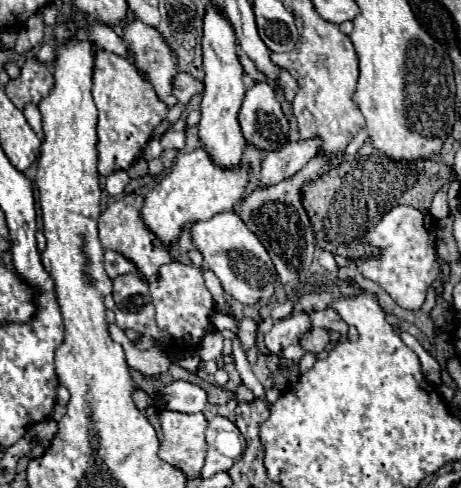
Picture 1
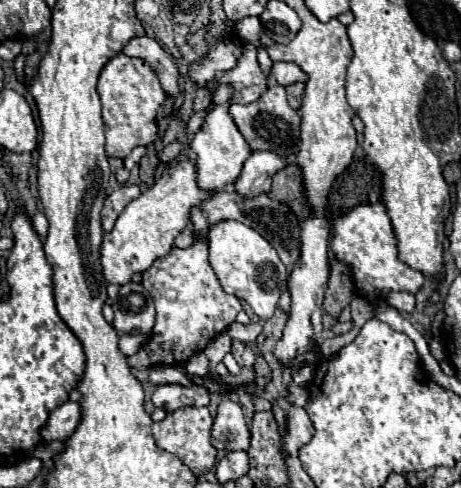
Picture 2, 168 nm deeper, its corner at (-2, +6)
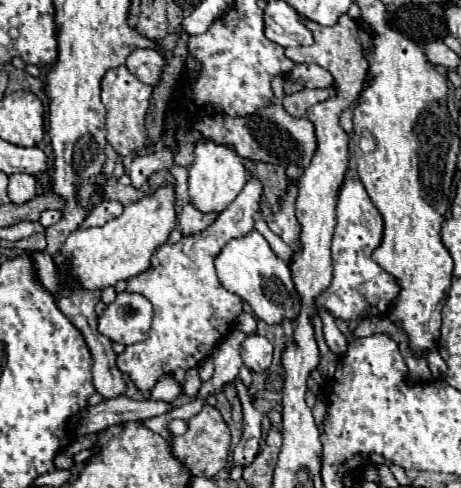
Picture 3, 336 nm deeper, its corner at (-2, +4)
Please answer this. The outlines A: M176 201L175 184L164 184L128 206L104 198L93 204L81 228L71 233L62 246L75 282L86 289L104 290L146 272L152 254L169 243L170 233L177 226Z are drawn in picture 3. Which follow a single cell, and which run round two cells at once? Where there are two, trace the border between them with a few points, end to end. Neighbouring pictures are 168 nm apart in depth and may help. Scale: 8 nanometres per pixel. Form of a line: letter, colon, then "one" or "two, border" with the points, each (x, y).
A: two, border (125, 206), (118, 216), (100, 226), (80, 228)

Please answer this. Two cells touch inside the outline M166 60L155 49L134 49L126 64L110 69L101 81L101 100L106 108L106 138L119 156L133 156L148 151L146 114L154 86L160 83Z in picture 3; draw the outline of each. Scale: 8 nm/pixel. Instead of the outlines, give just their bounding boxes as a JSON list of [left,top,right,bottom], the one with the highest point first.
[[126,49,165,85],[101,65,153,156]]

